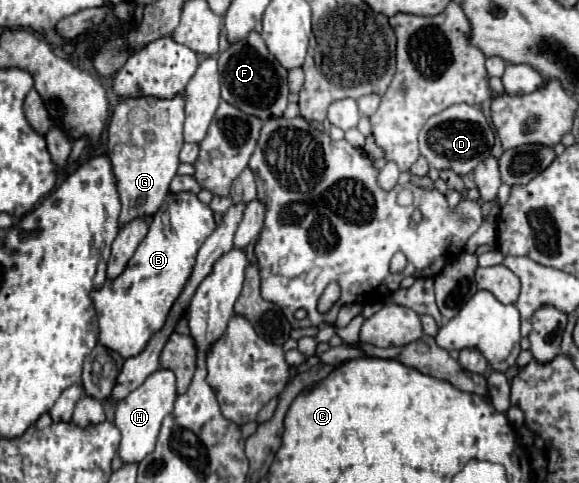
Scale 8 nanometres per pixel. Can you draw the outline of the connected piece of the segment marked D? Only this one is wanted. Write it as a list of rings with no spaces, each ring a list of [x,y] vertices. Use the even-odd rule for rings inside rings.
[[[454,104],[440,114],[432,116],[424,128],[420,130],[420,154],[428,160],[430,168],[436,170],[454,170],[456,174],[464,176],[472,172],[484,156],[490,156],[490,150],[494,146],[494,132],[484,118],[482,110],[478,106],[470,104]]]

